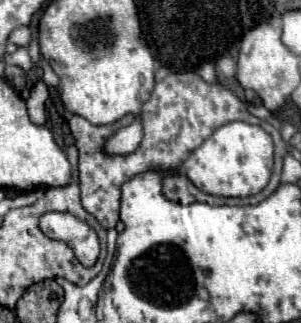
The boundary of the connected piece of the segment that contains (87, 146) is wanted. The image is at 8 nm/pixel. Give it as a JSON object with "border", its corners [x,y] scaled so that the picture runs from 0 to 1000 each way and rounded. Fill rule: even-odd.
{"border":[[[601,220],[601,226],[568,226],[542,251],[528,251],[502,288],[502,307],[468,331],[468,381],[475,381],[475,430],[462,455],[429,474],[429,480],[355,480],[342,474],[349,437],[395,406],[402,393],[429,387],[449,375],[442,356],[415,356],[409,368],[382,375],[375,387],[302,387],[289,368],[243,356],[229,375],[236,412],[249,424],[249,449],[262,461],[262,567],[269,567],[269,622],[276,641],[329,684],[342,709],[375,709],[389,690],[395,666],[395,628],[402,628],[402,573],[429,560],[449,542],[468,542],[482,529],[535,529],[542,536],[542,604],[561,622],[628,635],[641,622],[681,622],[694,635],[841,635],[894,610],[920,579],[927,579],[927,548],[934,548],[934,505],[940,505],[940,424],[927,399],[894,387],[887,375],[867,375],[841,356],[821,350],[821,331],[801,307],[787,307],[761,276],[748,276],[728,257],[681,257],[661,232],[641,220]],[[767,375],[814,375],[874,393],[914,449],[914,523],[900,542],[900,560],[860,604],[834,610],[701,610],[694,598],[661,591],[628,554],[608,554],[608,536],[588,523],[608,511],[608,498],[628,486],[635,467],[648,467],[688,424],[708,418],[714,399],[728,399],[748,381]]]}

